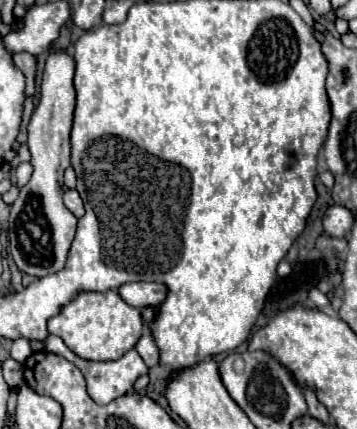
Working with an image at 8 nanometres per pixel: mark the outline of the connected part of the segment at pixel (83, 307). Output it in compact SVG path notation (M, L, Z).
M115 290L107 292L83 292L71 304L63 306L61 314L49 320L49 334L59 336L71 352L85 360L117 360L123 352L131 350L143 334L141 312L127 302Z

